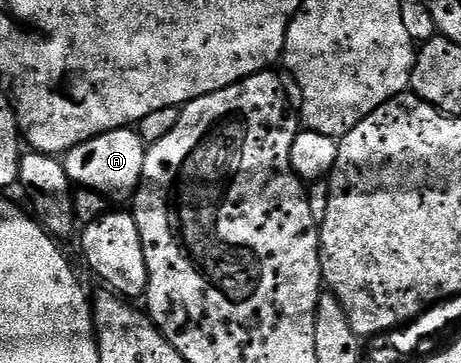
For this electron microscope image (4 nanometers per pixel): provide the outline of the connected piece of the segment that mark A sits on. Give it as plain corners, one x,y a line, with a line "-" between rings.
120,127
116,131
107,131
101,135
95,135
92,139
87,139
78,144
74,149
70,149
63,156
62,162
68,178
73,184
89,187
92,191
129,191
135,192
139,188
144,178
144,153
146,142
136,129

